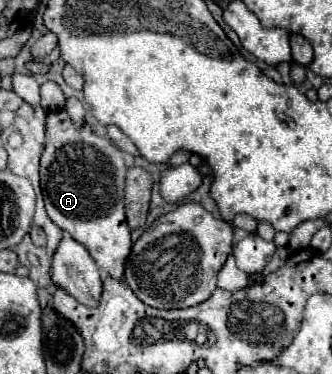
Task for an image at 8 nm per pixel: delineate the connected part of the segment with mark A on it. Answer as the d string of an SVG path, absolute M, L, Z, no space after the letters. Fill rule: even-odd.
M53 111L47 117L49 117L49 127L45 131L45 151L41 155L41 189L43 189L45 209L55 225L59 225L73 239L85 245L85 249L95 259L99 269L109 273L113 279L121 281L125 273L125 261L133 245L131 231L125 221L125 203L123 203L123 187L127 171L123 153L109 139L95 135L89 125L77 129L65 111Z

